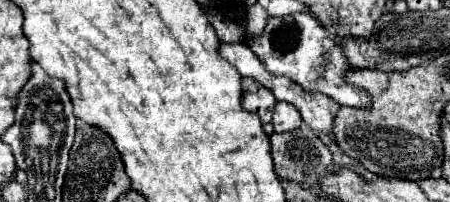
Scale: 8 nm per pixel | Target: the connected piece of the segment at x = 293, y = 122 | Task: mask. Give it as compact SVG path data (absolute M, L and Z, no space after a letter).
M278 101L276 103L276 111L274 111L274 131L276 133L286 133L286 131L294 131L302 125L302 117L300 113L294 109L294 105Z

